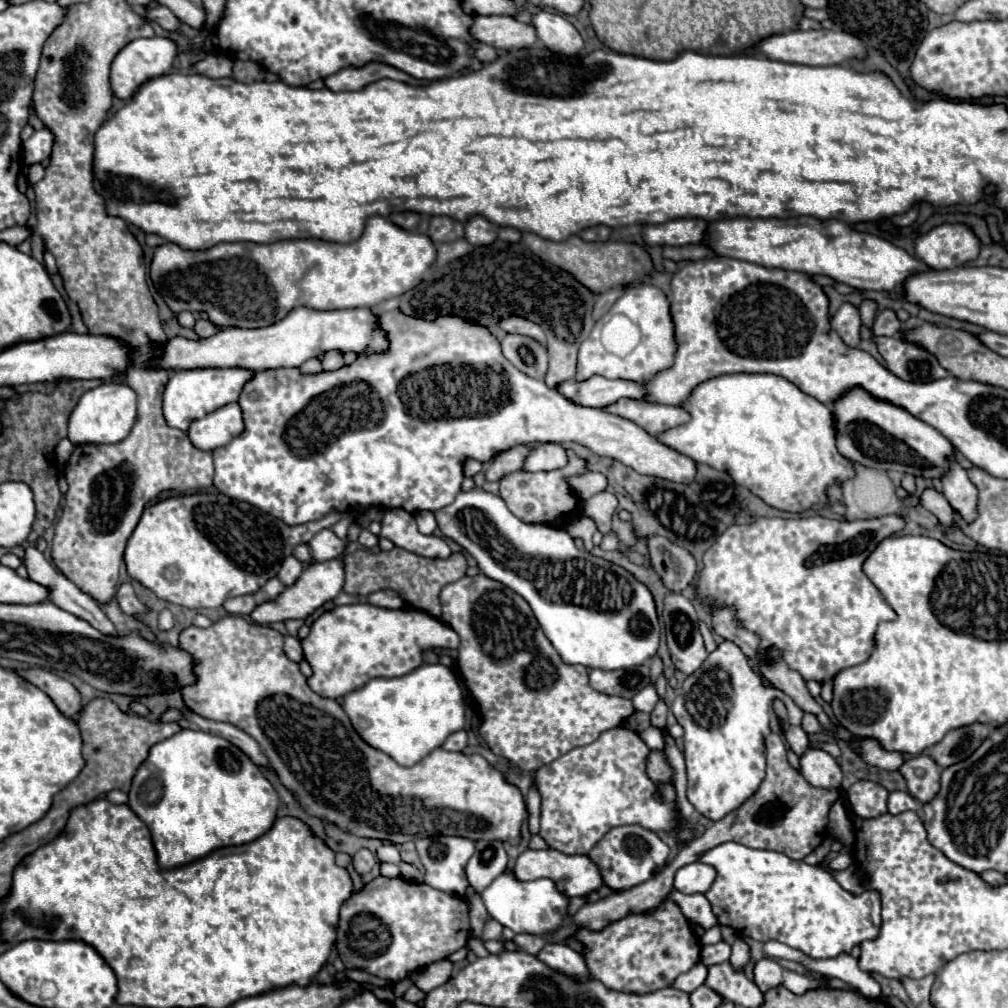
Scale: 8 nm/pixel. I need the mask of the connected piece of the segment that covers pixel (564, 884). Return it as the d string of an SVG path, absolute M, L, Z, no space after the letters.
M549 848L547 850L525 850L517 858L513 874L521 882L537 880L537 878L549 878L555 882L557 890L565 896L585 896L585 894L603 886L599 868L587 856L565 856L565 854L561 854L557 850L549 850Z

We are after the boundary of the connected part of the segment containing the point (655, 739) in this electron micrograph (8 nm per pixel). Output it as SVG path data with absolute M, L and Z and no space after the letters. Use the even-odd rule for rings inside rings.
M647 728L647 730L639 732L639 736L649 748L661 748L663 750L663 738L661 738L661 732L657 728Z

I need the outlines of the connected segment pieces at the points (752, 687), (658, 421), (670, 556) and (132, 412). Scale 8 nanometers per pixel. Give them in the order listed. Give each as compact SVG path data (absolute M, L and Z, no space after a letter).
M731 640L721 642L683 682L673 702L673 714L685 730L683 756L687 764L687 800L711 822L737 810L763 782L763 736L769 732L769 710L775 698L784 702L790 725L801 725L804 712L781 690L765 684L749 666L743 650Z
M621 398L621 400L605 406L603 410L639 424L643 430L647 430L653 436L663 434L663 432L667 432L679 424L685 424L689 420L687 410L683 410L679 406L653 404L645 398L641 398L641 400Z
M645 536L645 542L651 564L669 590L681 592L687 586L693 586L697 576L697 562L691 552L685 552L685 548L665 540L663 536Z
M105 382L89 392L85 392L71 412L69 418L69 434L67 438L79 446L79 444L115 444L121 442L137 416L137 394L127 382Z

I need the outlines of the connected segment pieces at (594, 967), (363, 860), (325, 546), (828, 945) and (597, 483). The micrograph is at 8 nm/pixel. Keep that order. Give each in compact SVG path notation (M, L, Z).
M669 896L649 912L627 914L621 920L605 924L603 930L579 928L573 936L583 944L581 956L589 974L607 988L621 992L653 992L667 988L679 974L701 960L701 940Z
M359 850L359 852L353 856L353 868L355 868L359 874L371 872L375 864L377 864L375 854L371 854L369 850Z
M333 530L319 532L319 534L309 542L309 546L313 548L313 558L315 558L317 562L327 562L327 560L339 558L339 556L345 552L345 542L343 542L341 538L337 538Z
M723 842L721 846L705 850L697 856L697 860L717 870L717 878L713 886L707 890L705 898L711 902L719 926L729 926L741 936L749 936L759 942L777 940L805 952L815 960L821 960L833 958L841 952L851 952L855 944L871 940L879 932L881 902L877 892L865 890L861 896L853 896L847 890L843 890L837 884L837 880L821 866L811 866L803 860L791 860L781 852L753 850L737 842Z
M583 472L583 474L575 474L575 476L569 476L567 478L567 484L569 488L583 500L591 498L593 494L605 490L605 476L601 476L599 472Z

